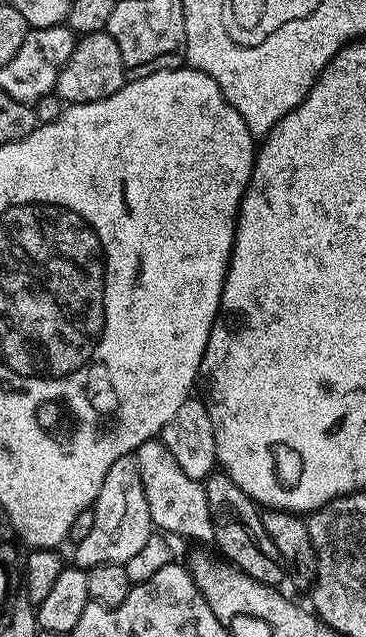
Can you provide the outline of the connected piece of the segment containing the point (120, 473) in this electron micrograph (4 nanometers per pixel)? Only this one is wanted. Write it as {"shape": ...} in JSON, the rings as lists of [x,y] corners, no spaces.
{"shape":[[[136,457],[120,458],[111,464],[103,480],[103,488],[99,488],[99,496],[91,509],[94,512],[94,524],[83,542],[72,547],[72,565],[86,571],[99,564],[127,563],[155,532],[151,508],[147,508],[147,496],[139,480]]]}

